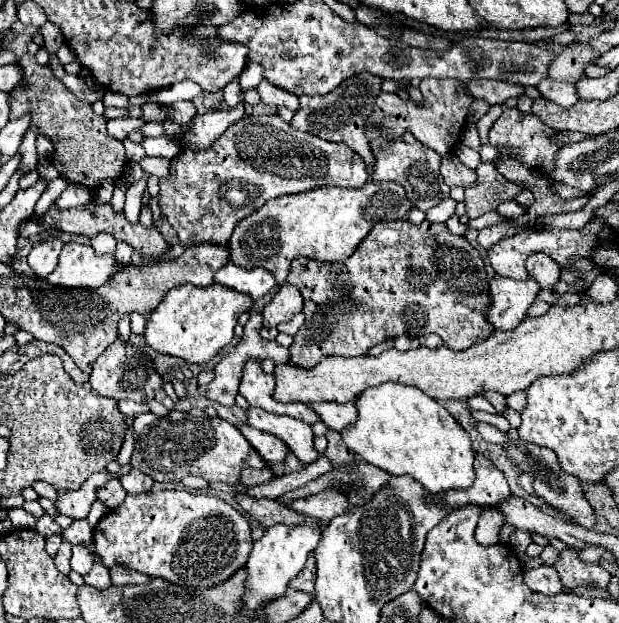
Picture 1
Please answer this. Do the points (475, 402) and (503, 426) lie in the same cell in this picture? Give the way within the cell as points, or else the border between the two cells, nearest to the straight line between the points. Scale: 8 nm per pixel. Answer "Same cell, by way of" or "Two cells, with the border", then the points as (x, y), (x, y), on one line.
Two cells, with the border (470, 409), (485, 411), (490, 414), (498, 414)

